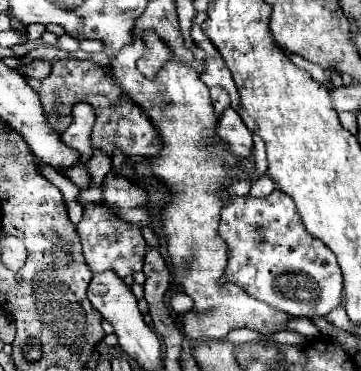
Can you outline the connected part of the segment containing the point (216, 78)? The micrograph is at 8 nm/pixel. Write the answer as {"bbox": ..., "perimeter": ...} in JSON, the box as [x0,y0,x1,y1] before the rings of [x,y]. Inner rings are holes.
{"bbox":[192,25,240,111],"perimeter":[[[192,25],[192,39],[196,43],[196,47],[200,47],[206,53],[206,71],[200,75],[200,79],[208,85],[208,87],[224,87],[232,99],[232,109],[238,111],[240,109],[240,95],[238,89],[234,85],[232,73],[226,67],[226,61],[222,59],[222,55],[218,53],[218,49],[212,45],[212,41],[202,33],[202,29],[198,25]]]}

